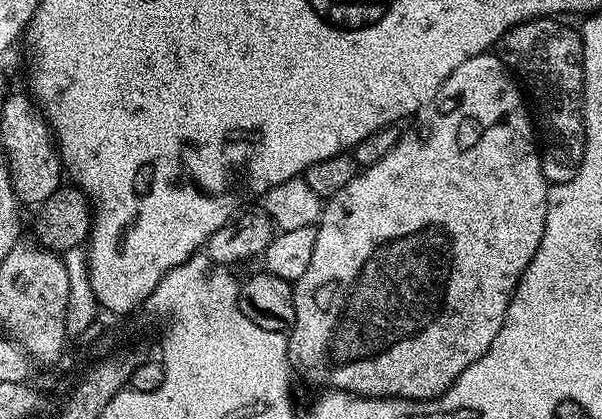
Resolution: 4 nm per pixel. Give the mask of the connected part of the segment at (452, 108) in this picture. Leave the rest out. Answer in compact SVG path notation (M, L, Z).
M499 53L479 54L470 60L466 60L466 64L461 64L459 68L454 68L454 72L438 88L438 92L425 104L419 114L415 115L415 122L416 127L409 134L408 131L401 133L398 144L394 144L394 148L387 156L382 156L382 160L378 160L378 164L363 167L357 173L356 178L350 180L350 184L346 184L346 188L342 188L342 192L338 192L336 198L327 199L324 213L320 215L319 223L316 226L318 240L314 240L314 257L310 260L310 268L306 268L304 275L293 285L292 291L294 292L294 308L296 311L294 312L294 324L288 334L288 358L292 361L293 371L299 377L301 374L306 381L313 382L314 385L320 386L319 388L347 391L349 395L362 398L409 398L415 402L426 402L440 397L448 391L450 384L454 384L454 380L458 380L458 376L462 376L462 372L466 372L466 368L470 368L470 364L474 364L474 360L483 356L486 348L490 348L490 344L494 344L494 336L498 336L498 332L502 328L502 320L506 320L506 308L514 296L516 285L520 282L520 277L526 272L530 260L534 260L534 252L538 252L538 244L542 244L542 236L546 228L546 204L548 203L550 183L544 179L542 172L538 134L534 129L533 119L530 117L529 103L526 101L517 79L513 77L508 67L504 65L504 61L500 59Z

